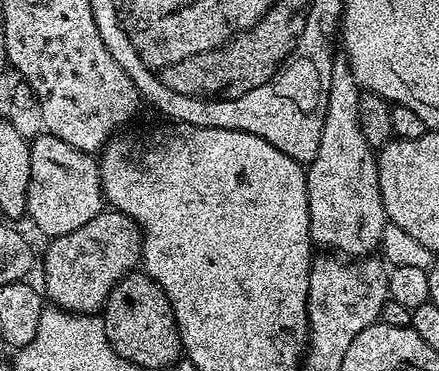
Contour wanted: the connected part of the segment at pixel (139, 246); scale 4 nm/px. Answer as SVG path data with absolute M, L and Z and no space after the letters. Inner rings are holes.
M105 208L89 224L81 224L81 228L46 244L47 251L41 254L42 289L54 305L72 314L99 314L109 292L143 260L143 231L129 216L114 208Z

